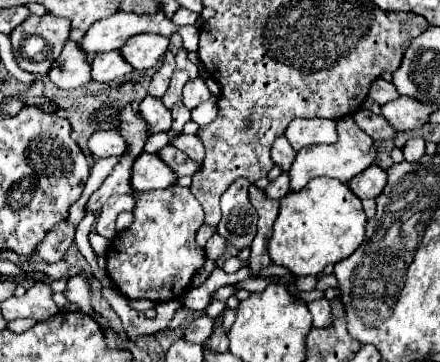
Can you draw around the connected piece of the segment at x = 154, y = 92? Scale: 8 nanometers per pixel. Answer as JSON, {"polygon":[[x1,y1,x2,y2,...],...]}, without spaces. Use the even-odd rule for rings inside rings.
{"polygon":[[167,51,161,69,153,75,153,79,151,79,151,83,149,83,149,95,151,95,151,97,161,99,161,97,165,95,173,71,175,71,175,55,171,53,171,51]]}

